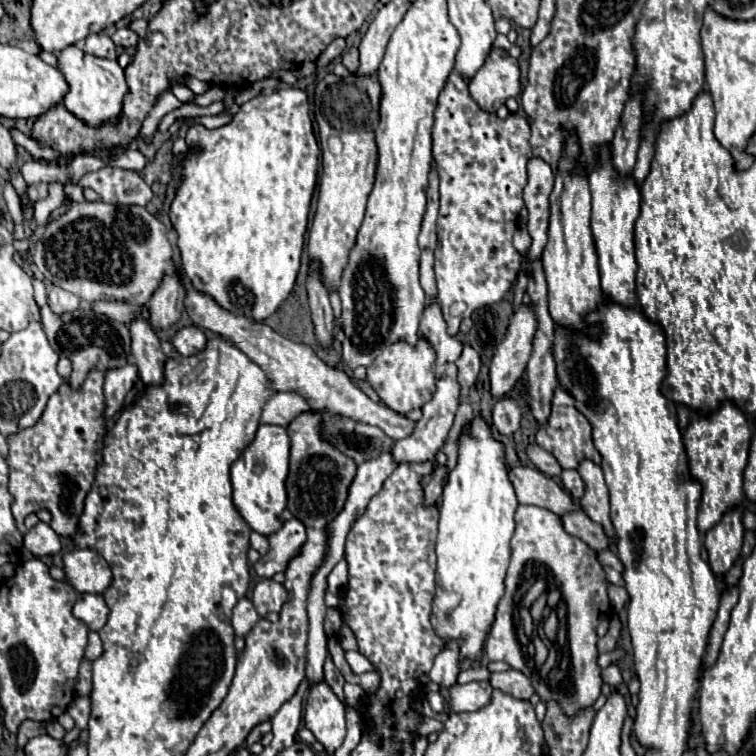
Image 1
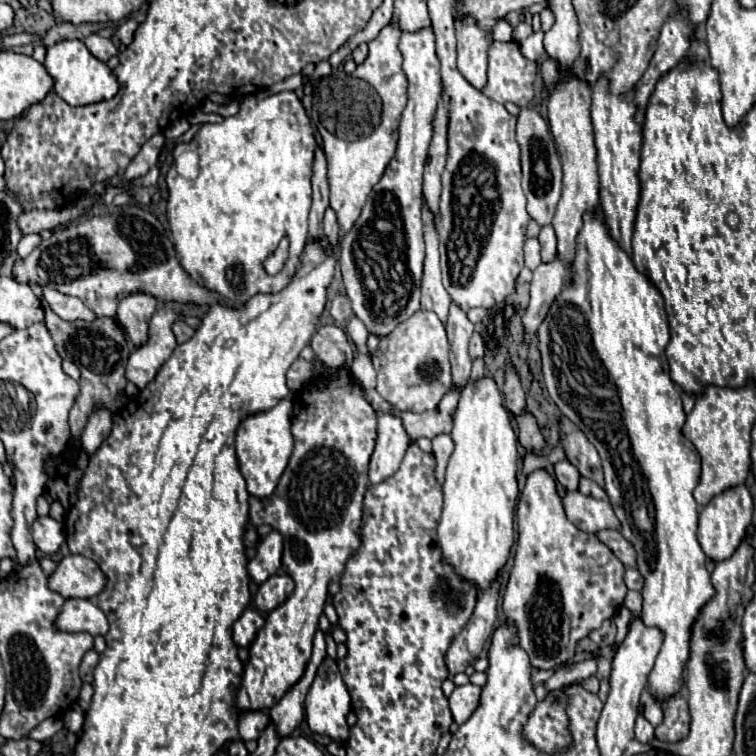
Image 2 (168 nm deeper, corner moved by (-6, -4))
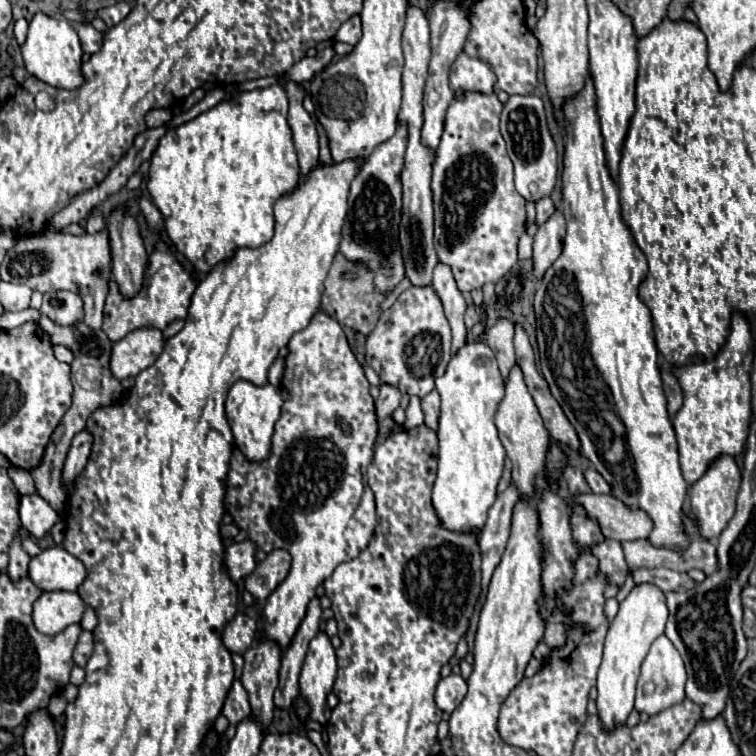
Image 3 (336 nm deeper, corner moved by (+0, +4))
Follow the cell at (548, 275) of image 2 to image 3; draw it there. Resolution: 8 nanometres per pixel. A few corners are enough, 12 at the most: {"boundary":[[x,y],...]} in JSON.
{"boundary":[[556,210],[534,236],[538,280],[560,256],[566,220]]}

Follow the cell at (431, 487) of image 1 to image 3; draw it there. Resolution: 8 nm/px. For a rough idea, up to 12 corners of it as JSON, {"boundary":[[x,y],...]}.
{"boundary":[[436,390],[422,398],[424,424],[438,430],[440,394]]}

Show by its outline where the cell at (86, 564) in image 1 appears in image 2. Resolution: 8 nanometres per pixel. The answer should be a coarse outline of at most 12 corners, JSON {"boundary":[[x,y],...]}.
{"boundary":[[70,554],[48,586],[64,598],[96,598],[106,576],[94,560]]}

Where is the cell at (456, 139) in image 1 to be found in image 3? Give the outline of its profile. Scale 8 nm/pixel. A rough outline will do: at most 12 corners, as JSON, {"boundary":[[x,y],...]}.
{"boundary":[[496,94],[448,108],[436,150],[434,246],[460,292],[518,260]]}

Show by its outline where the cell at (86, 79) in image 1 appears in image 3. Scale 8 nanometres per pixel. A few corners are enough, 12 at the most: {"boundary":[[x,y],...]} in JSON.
{"boundary":[[38,12],[20,46],[26,70],[82,86],[82,48],[68,20]]}

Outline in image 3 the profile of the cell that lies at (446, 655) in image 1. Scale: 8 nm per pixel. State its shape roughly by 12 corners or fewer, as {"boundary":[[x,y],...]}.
{"boundary":[[510,484],[480,532],[482,588],[488,588],[508,536],[518,488]]}

